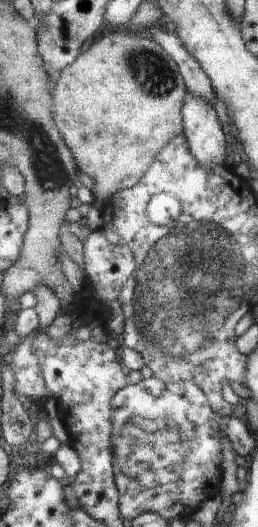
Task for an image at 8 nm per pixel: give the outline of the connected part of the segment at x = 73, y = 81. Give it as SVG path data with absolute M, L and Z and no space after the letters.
M106 30L106 32L108 32L108 34L94 43L87 51L84 51L74 61L74 64L71 64L68 68L60 72L56 77L53 92L54 116L58 123L58 128L60 128L64 138L66 138L68 146L74 151L76 162L81 172L85 172L95 181L94 196L97 200L100 200L100 202L108 202L116 194L121 193L122 190L134 188L134 186L141 181L141 178L145 176L150 166L153 165L158 154L165 149L174 137L183 134L184 115L181 111L186 94L188 93L188 87L185 85L184 76L181 74L177 62L173 58L170 58L169 53L164 47L154 42L154 39L151 39L144 33L138 33L132 30L126 34L124 34L124 32L114 32L113 30Z

